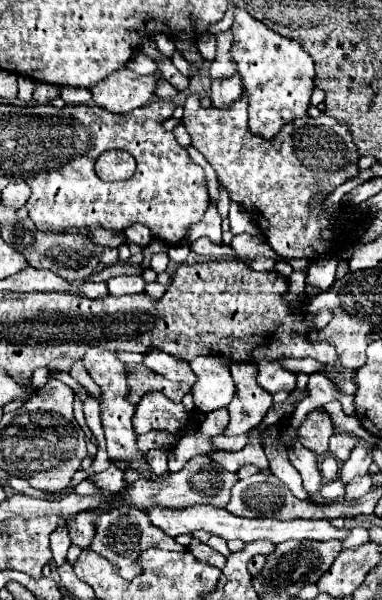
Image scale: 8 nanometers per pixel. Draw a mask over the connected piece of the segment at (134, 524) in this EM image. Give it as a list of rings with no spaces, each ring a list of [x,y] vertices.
[[[120,505],[116,509],[100,513],[100,517],[96,519],[96,537],[92,541],[92,547],[88,547],[88,551],[96,551],[100,557],[112,561],[112,565],[116,565],[116,569],[120,571],[120,577],[124,577],[126,581],[132,581],[132,577],[138,577],[142,573],[140,565],[136,563],[140,559],[140,553],[150,547],[172,549],[172,551],[184,549],[172,537],[168,537],[162,529],[154,527],[144,511],[132,505]]]

